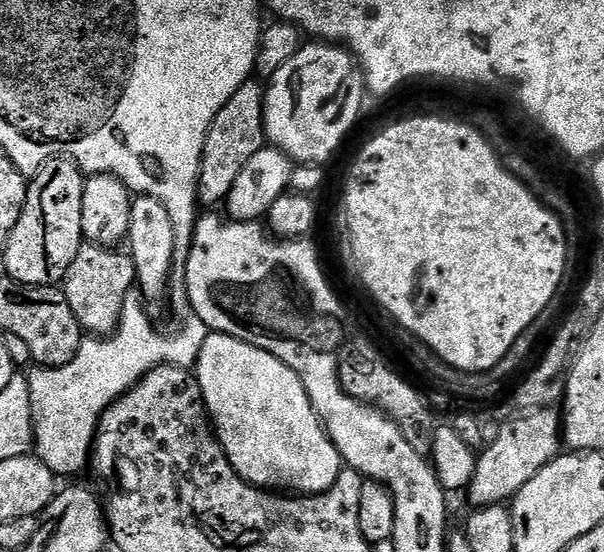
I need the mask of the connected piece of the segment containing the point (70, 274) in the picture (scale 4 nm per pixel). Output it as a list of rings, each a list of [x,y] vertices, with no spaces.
[[[81,245],[78,256],[74,256],[74,264],[70,264],[70,268],[64,277],[62,283],[64,301],[70,304],[81,331],[87,332],[89,335],[107,336],[115,331],[116,327],[120,325],[120,313],[124,310],[124,304],[129,301],[131,294],[128,293],[134,290],[137,285],[136,265],[131,253],[123,252],[124,254],[119,254],[120,252],[119,249],[107,246]]]

